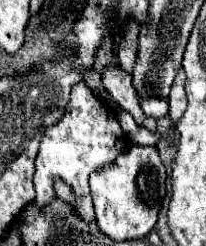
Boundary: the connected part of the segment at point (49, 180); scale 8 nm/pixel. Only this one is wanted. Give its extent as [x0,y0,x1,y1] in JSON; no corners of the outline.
[34,84,128,210]

